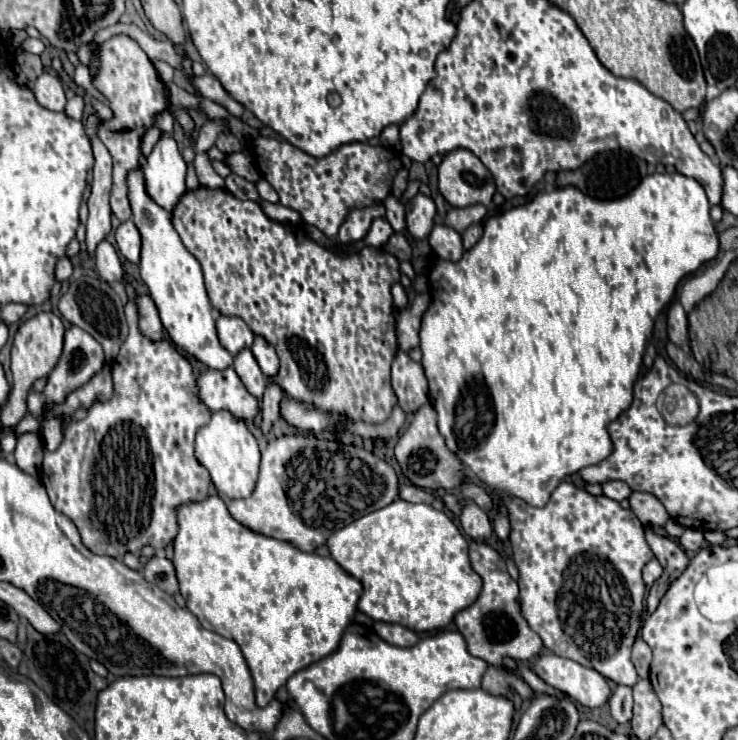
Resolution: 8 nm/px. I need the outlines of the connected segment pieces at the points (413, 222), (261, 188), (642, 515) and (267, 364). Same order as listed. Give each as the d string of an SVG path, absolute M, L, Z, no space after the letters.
M418 193L408 205L406 205L406 229L414 239L428 237L432 225L434 225L436 205L430 197Z
M260 178L255 183L256 189L260 197L270 203L276 204L279 203L279 196L274 190L273 187L266 181L264 178Z
M634 491L630 497L630 509L634 511L634 515L646 525L646 527L664 527L664 523L670 519L664 505L652 495L652 493L640 493Z
M258 335L254 337L252 353L254 353L260 369L264 371L264 375L276 375L278 373L278 355L276 355L274 347L264 337L258 337Z

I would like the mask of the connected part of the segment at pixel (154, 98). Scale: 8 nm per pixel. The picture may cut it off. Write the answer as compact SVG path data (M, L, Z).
M116 35L100 45L98 57L100 57L100 71L92 79L92 85L108 97L110 107L114 111L114 119L100 121L98 137L108 147L114 159L114 183L112 183L112 193L110 193L110 207L112 207L112 213L120 221L126 221L132 217L126 173L138 167L140 157L142 157L142 151L140 151L142 135L146 133L148 127L152 127L156 113L162 113L168 107L168 95L152 61L134 39L126 35Z

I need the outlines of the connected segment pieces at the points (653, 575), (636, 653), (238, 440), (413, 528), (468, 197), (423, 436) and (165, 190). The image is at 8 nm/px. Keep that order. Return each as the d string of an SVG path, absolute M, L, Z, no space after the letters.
M652 559L652 561L644 567L644 583L650 587L660 575L662 575L662 567L660 567L658 559Z
M638 637L636 643L634 643L634 647L632 647L632 663L634 663L640 679L646 679L648 677L650 659L652 659L650 647L646 645L646 641L642 641L642 637Z
M212 413L210 423L196 433L196 457L210 471L220 495L226 499L242 499L252 495L258 479L260 449L256 437L250 433L244 421L234 421L230 413Z
M396 499L388 507L372 511L332 533L326 545L336 563L364 585L364 601L358 603L362 613L374 621L398 623L416 633L448 627L454 613L472 605L482 589L482 579L474 573L468 559L468 541L462 537L454 521L444 511L436 511L432 505Z
M454 149L438 165L438 185L444 199L454 207L490 205L496 185L492 173L468 149Z
M430 403L422 405L422 409L418 409L414 413L412 423L400 437L394 455L402 467L402 473L416 487L422 487L422 489L440 489L442 487L442 489L450 491L450 489L460 487L466 479L466 467L462 465L462 461L458 461L458 457L454 457L454 453L450 453L450 449L446 449L446 441L438 433L436 413Z
M162 131L158 143L144 163L146 191L166 211L172 211L178 199L186 193L188 163L180 155L172 133Z

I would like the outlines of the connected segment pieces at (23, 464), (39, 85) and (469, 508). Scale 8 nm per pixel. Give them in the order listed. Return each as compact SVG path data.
M40 433L18 435L14 459L16 459L16 465L22 471L26 471L30 475L36 475L40 465L42 465L42 455L44 455L44 443L40 439Z
M42 73L32 83L32 91L34 91L34 95L42 107L46 107L50 111L64 111L64 105L66 105L64 87L56 75Z
M460 499L462 505L462 513L460 513L460 523L466 535L470 535L472 539L482 539L488 541L488 537L492 535L492 523L490 517L484 509L480 509L478 505L474 505L474 501L466 501Z

